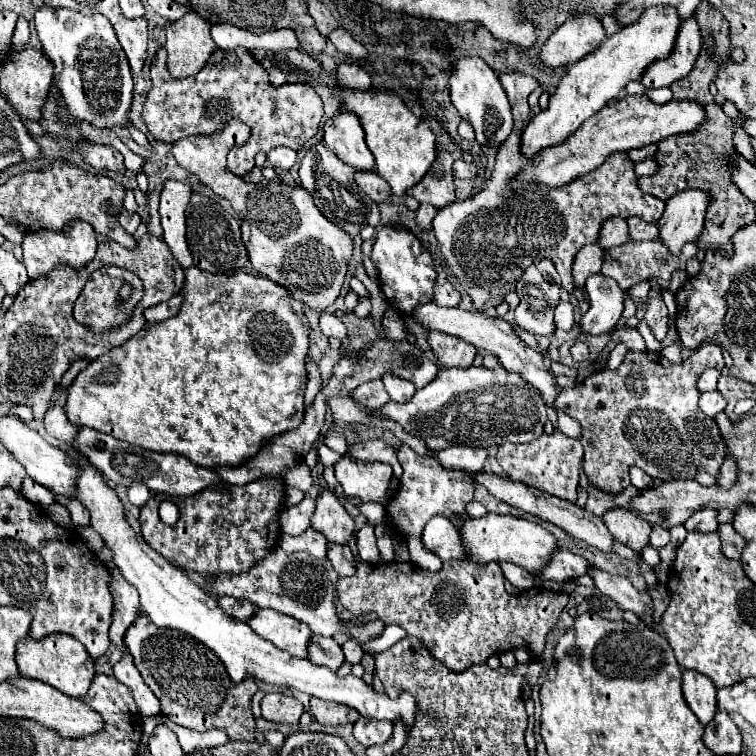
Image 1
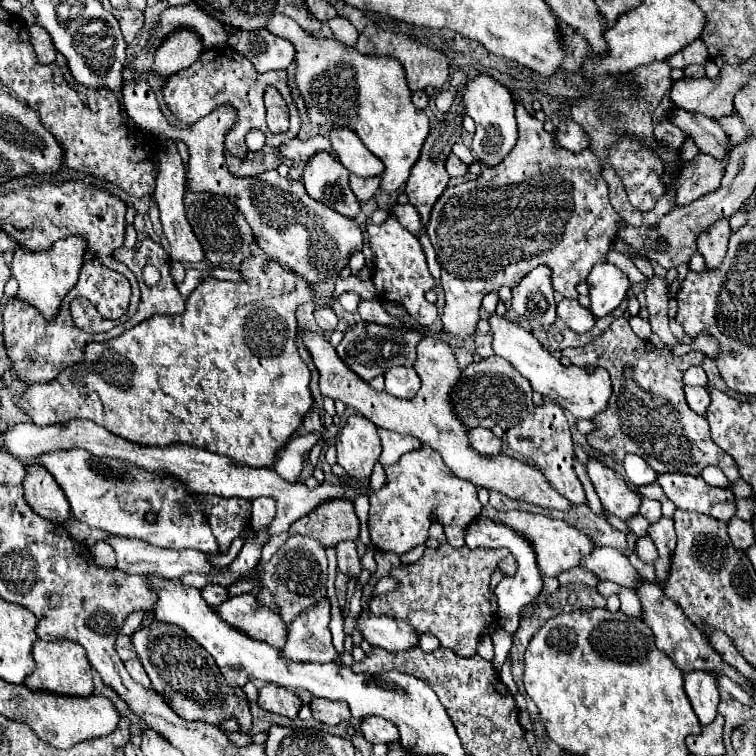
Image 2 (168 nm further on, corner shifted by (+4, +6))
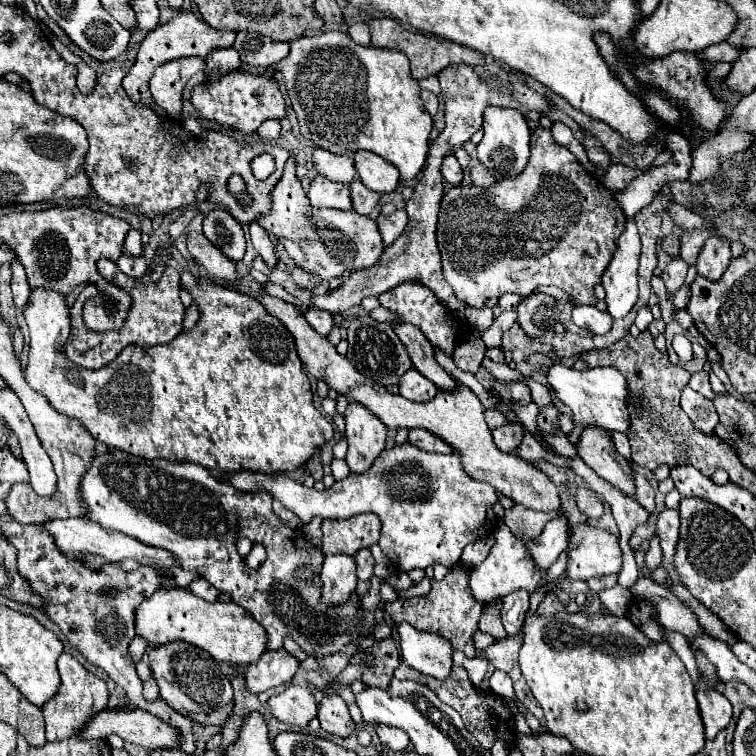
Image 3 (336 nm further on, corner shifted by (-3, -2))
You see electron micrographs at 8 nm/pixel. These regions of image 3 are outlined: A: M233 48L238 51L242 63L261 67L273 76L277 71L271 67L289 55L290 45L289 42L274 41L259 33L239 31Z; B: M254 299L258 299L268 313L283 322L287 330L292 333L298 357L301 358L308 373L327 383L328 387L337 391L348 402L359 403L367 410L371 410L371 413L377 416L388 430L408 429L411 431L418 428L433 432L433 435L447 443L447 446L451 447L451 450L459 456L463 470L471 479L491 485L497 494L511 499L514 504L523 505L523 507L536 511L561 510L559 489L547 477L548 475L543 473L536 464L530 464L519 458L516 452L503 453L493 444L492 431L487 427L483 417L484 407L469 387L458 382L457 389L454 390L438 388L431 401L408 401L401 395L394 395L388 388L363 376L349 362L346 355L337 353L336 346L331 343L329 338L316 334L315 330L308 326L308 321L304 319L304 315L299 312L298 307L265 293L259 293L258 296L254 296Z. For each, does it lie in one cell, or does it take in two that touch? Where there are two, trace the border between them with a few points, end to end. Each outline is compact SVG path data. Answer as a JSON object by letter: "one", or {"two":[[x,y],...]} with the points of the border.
{"A":"one","B":"one"}

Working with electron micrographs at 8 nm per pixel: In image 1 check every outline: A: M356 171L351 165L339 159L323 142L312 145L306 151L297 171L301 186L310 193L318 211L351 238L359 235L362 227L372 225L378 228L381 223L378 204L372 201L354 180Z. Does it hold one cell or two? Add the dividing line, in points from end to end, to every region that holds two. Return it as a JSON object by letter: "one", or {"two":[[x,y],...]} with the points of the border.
{"A":"one"}

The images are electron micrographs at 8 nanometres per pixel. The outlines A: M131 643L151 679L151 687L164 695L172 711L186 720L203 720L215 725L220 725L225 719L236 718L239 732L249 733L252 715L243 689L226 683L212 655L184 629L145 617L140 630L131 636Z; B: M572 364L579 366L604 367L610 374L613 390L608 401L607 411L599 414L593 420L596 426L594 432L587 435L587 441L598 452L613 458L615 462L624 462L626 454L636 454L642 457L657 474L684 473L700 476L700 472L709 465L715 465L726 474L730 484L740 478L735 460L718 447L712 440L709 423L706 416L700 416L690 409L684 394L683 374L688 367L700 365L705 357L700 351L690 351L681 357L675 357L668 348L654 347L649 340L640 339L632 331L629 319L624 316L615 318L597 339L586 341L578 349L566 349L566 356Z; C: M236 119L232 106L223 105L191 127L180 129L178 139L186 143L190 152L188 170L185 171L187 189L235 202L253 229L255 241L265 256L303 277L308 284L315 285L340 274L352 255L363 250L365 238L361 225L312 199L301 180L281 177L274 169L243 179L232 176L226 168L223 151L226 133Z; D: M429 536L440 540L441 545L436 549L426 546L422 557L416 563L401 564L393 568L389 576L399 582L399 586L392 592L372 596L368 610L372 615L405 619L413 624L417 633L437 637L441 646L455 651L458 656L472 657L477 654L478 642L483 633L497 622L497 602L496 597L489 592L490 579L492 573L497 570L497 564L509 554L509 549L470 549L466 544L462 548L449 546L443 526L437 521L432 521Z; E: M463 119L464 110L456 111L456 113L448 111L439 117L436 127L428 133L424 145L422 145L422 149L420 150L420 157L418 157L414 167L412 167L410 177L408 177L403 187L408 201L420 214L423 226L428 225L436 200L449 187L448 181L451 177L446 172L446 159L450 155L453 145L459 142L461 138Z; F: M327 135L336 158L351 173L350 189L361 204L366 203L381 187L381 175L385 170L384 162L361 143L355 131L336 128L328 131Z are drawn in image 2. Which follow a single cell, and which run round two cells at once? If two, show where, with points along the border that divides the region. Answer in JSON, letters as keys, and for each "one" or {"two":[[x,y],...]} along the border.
{"A":"one","B":"one","C":"one","D":"one","E":"one","F":{"two":[[351,174],[366,176],[380,176]]}}

